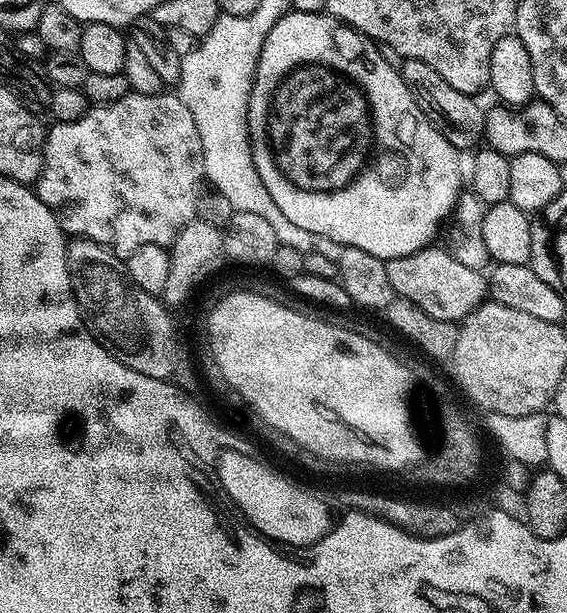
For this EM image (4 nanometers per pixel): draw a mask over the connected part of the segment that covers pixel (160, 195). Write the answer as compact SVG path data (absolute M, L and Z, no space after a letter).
M173 92L159 94L125 94L109 106L93 106L84 116L74 122L53 122L45 135L45 151L43 152L43 168L35 183L35 193L41 197L43 204L51 208L53 215L59 220L61 229L73 238L89 238L100 246L107 247L118 256L128 256L135 248L143 248L143 244L159 244L169 248L177 238L177 234L188 222L197 218L197 191L205 178L203 168L203 144L199 140L199 128L195 128L195 116L191 116L188 108L181 103L180 97Z

